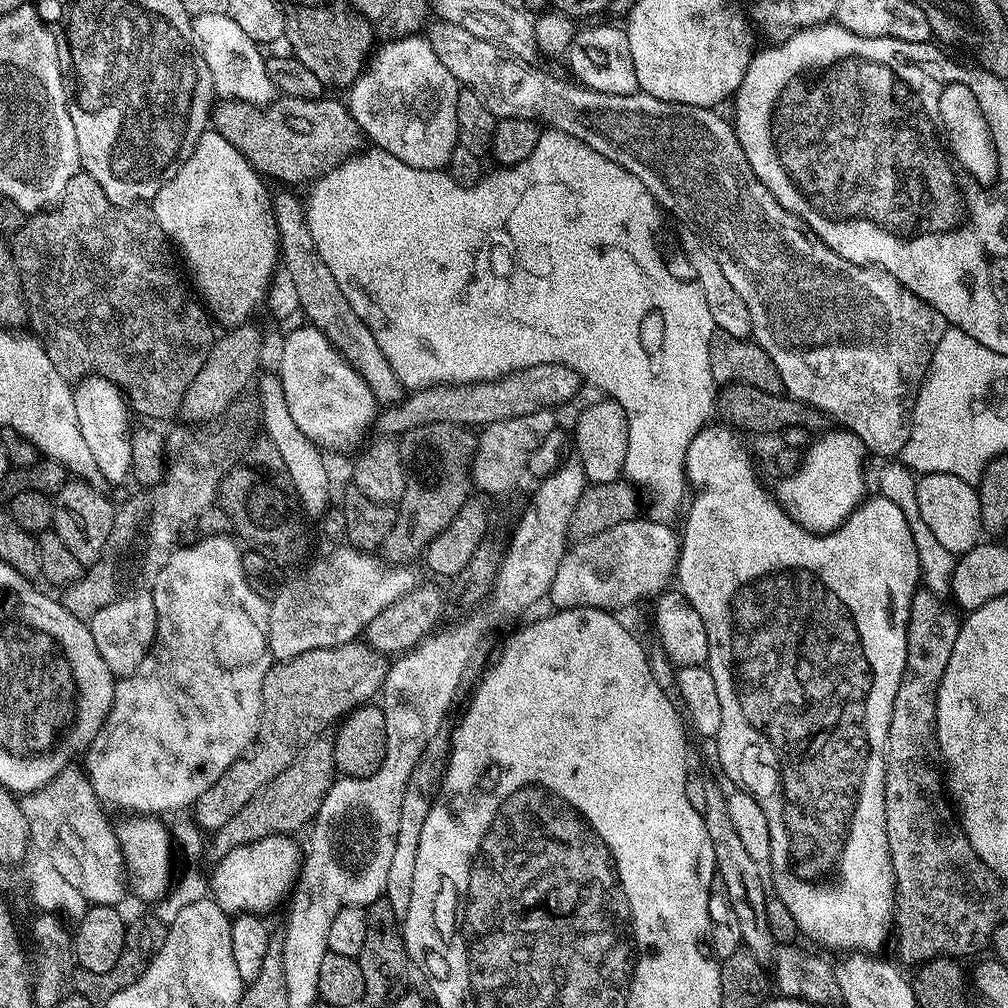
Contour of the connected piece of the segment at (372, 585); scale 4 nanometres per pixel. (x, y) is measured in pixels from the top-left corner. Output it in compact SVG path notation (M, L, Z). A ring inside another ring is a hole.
M343 547L314 561L301 576L294 577L277 592L275 589L268 606L268 648L272 652L273 661L293 660L298 654L306 654L306 650L322 650L353 643L363 633L364 627L378 614L382 614L386 606L390 606L390 602L398 602L398 598L410 594L418 587L418 580L408 564L395 564L376 552Z

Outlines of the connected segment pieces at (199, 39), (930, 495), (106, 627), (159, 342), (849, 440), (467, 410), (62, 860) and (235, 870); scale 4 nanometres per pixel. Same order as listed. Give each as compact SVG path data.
M228 14L197 16L192 22L192 32L196 36L196 43L202 58L210 70L212 87L217 97L228 102L239 102L247 106L268 106L272 104L274 89L270 82L270 74L266 74L265 53L260 53L263 51L258 47L256 41L250 38L250 34L245 34L240 29L238 22L234 22L234 18L230 18Z
M924 472L916 484L919 513L938 542L955 554L966 553L981 543L984 523L980 517L980 493L969 481L954 478L954 474Z
M133 591L102 606L102 610L98 610L98 614L94 614L90 621L94 646L98 646L102 662L110 666L113 676L117 678L129 676L138 670L156 637L156 611L151 591L140 591L144 592Z
M81 170L74 174L74 178L70 178L70 182L66 182L66 190L59 204L51 210L37 212L25 219L22 230L18 230L11 237L10 247L18 270L24 301L28 307L27 323L32 324L31 331L46 350L50 362L54 362L54 370L58 370L58 374L62 374L62 378L69 382L83 382L89 378L108 381L124 393L124 398L135 415L137 412L138 415L149 416L152 420L168 420L172 415L175 417L179 413L182 402L186 398L186 392L190 390L190 384L194 382L194 378L198 378L198 370L206 366L206 358L218 336L217 333L212 333L213 321L205 305L190 291L185 273L181 269L181 273L176 269L177 257L170 247L168 237L164 235L155 218L148 214L139 216L138 213L139 211L131 208L114 206L110 198L106 198L102 186L98 186L98 182L94 182L94 178L90 178L88 172Z
M836 430L821 435L806 452L804 467L804 516L798 516L798 522L817 535L824 535L837 529L849 517L856 507L863 503L864 492L864 443L852 432Z
M561 364L530 366L499 376L497 380L480 380L476 384L435 384L409 391L395 403L381 407L374 420L375 435L399 438L412 428L430 422L483 426L506 418L522 418L522 414L534 414L539 408L559 409L559 404L575 398L579 388L582 388L581 377L576 375L575 369Z
M68 775L57 776L54 786L23 799L31 847L37 848L48 859L51 871L74 886L89 905L123 905L126 865L117 829L96 812L98 801L87 779Z
M291 835L262 839L258 843L250 843L246 847L238 847L223 859L215 863L216 869L210 872L210 896L222 910L229 914L265 914L271 908L281 904L296 887L296 879L300 877L302 848L295 844Z

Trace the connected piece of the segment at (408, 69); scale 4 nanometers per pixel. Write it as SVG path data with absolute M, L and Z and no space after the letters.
M420 34L398 36L385 39L385 44L373 51L365 69L346 92L346 103L354 122L364 131L365 137L372 140L381 152L388 152L394 158L422 170L444 170L448 159L458 146L458 110L456 99L461 85L456 83L454 74L442 66L434 46Z

